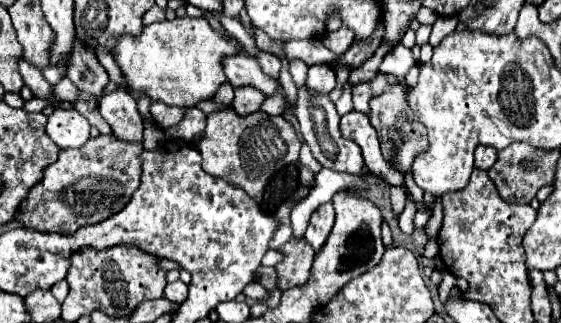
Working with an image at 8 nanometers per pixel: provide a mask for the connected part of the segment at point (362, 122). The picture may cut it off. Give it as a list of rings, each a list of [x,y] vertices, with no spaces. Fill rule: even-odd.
[[[349,112],[341,118],[341,136],[353,140],[361,146],[365,164],[371,173],[379,176],[387,184],[403,186],[403,174],[383,158],[379,138],[375,128],[369,122],[369,116],[363,112]]]

